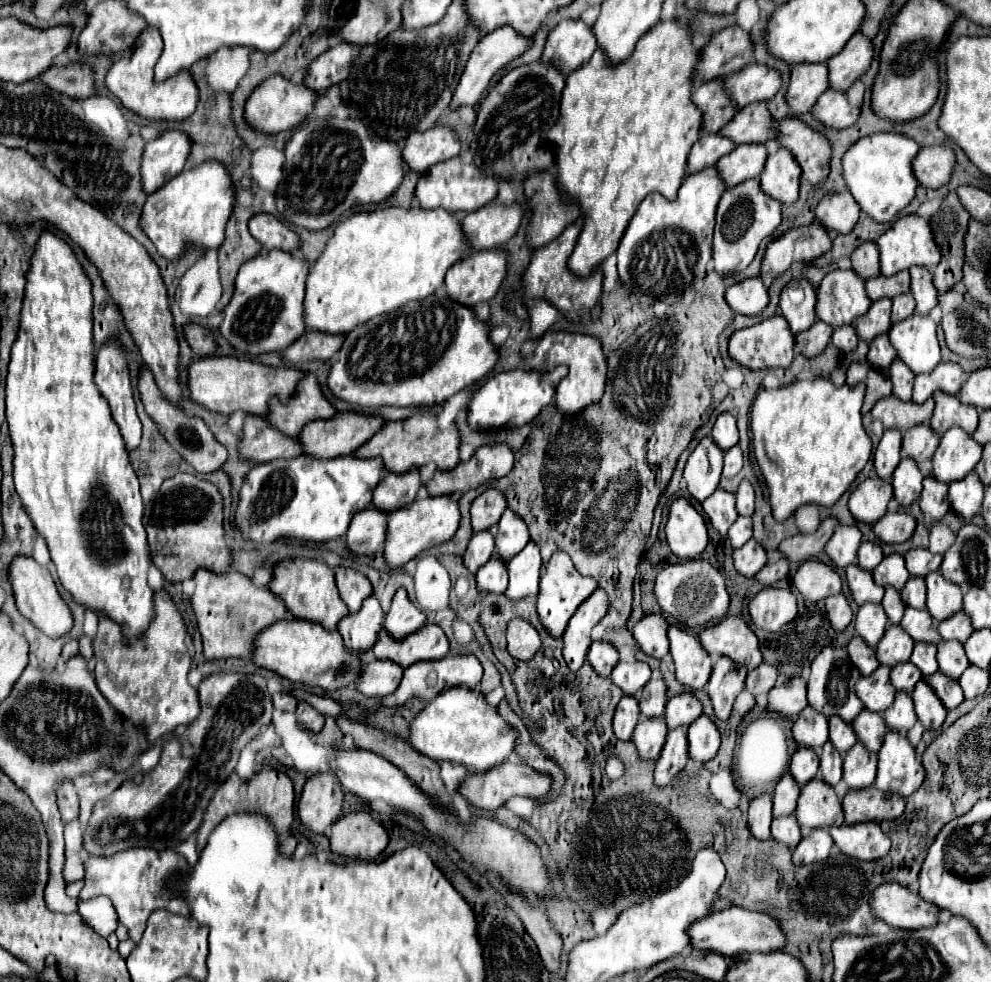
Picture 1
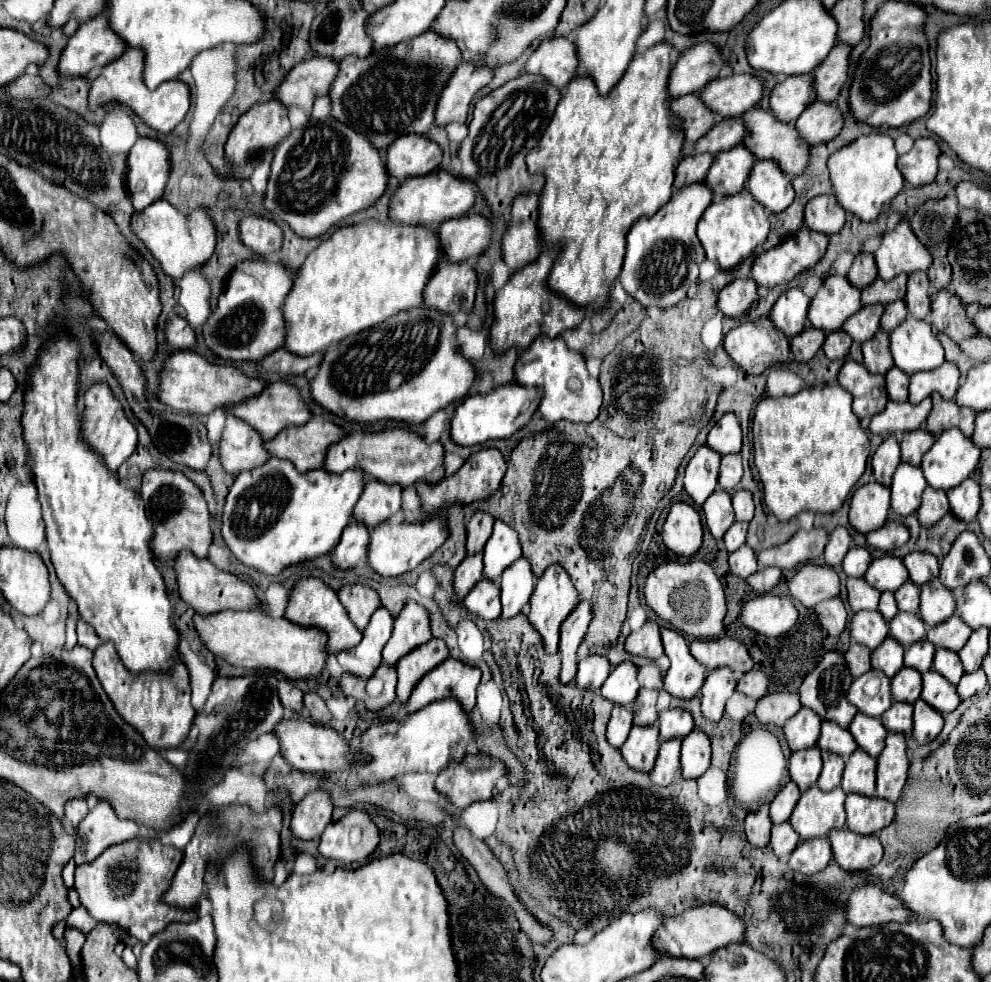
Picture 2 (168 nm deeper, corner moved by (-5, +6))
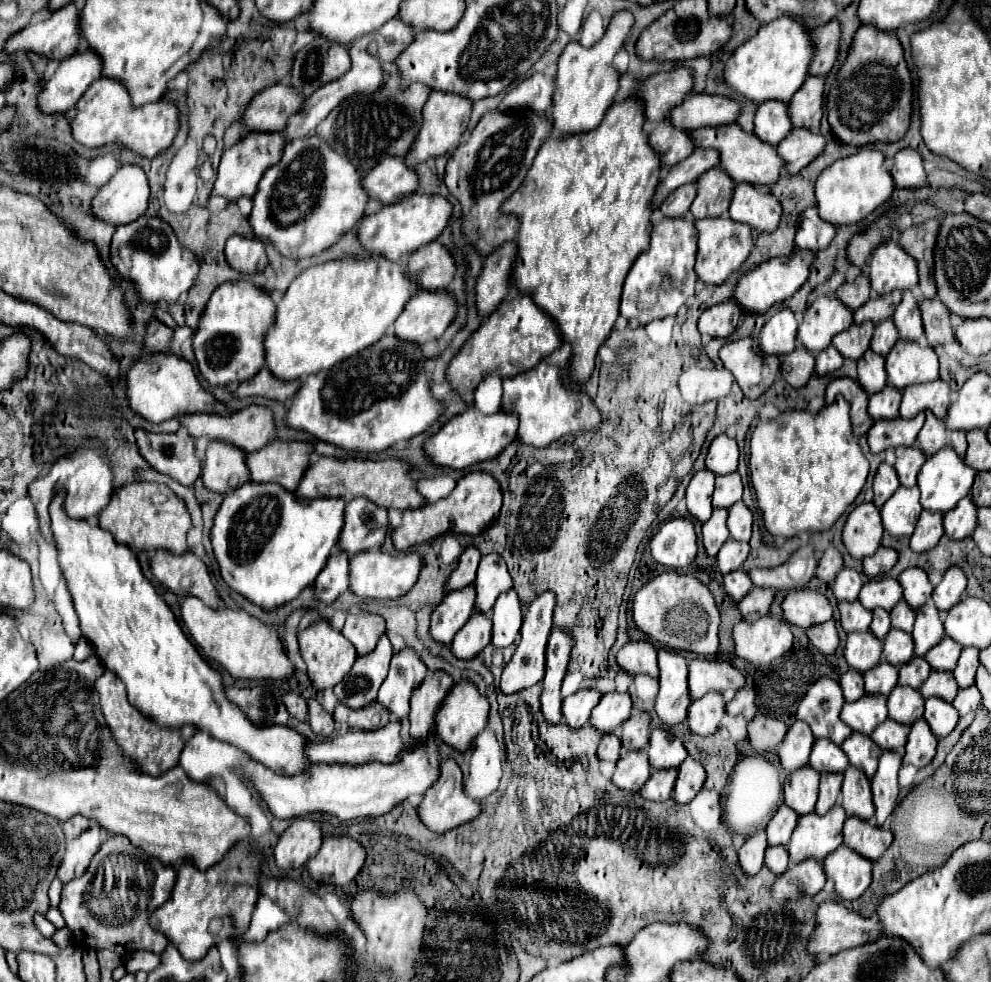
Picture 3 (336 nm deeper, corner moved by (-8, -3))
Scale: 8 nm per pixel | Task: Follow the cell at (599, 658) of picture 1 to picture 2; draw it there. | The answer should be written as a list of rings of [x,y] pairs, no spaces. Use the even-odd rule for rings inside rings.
[[[588,654],[582,658],[582,664],[578,664],[576,684],[582,688],[600,688],[608,674],[612,672],[612,664],[606,656],[600,654]]]

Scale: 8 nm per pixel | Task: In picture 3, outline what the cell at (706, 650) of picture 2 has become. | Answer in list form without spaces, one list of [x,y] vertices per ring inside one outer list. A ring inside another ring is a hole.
[[[697,657],[689,663],[689,697],[695,701],[709,691],[723,693],[727,689],[739,691],[745,685],[741,671],[731,667],[727,661],[709,661]]]

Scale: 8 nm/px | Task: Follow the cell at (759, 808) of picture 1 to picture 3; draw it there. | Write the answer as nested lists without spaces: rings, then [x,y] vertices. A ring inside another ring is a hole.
[[[761,831],[761,833],[749,837],[743,843],[743,847],[737,851],[739,853],[739,867],[747,877],[753,877],[761,871],[765,849],[767,849],[767,839],[765,839],[765,831]]]

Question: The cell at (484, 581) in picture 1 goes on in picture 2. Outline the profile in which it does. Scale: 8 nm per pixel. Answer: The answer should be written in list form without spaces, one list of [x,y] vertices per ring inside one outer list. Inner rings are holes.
[[[484,578],[468,592],[468,596],[464,598],[464,606],[474,616],[480,616],[484,620],[494,620],[500,616],[502,608],[498,596],[500,596],[498,582]]]

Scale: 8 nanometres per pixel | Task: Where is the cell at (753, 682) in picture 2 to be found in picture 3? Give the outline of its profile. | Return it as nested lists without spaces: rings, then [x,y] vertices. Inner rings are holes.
[[[739,689],[735,697],[725,705],[727,715],[743,715],[747,721],[751,721],[757,713],[755,705],[755,691],[751,689]]]

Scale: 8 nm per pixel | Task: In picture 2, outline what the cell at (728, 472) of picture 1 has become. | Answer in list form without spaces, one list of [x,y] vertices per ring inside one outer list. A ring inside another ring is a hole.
[[[726,454],[722,456],[722,466],[720,466],[720,486],[724,490],[732,490],[742,478],[742,456],[740,454]]]

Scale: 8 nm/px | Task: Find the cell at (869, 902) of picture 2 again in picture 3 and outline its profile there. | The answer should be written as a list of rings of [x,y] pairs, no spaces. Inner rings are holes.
[[[831,901],[831,903],[821,903],[819,909],[817,909],[817,917],[815,917],[815,929],[809,937],[809,943],[807,943],[807,953],[815,957],[817,963],[821,963],[821,955],[837,955],[841,951],[847,951],[847,949],[855,949],[855,947],[861,947],[865,943],[871,943],[879,937],[879,931],[881,927],[877,925],[877,919],[867,919],[867,917],[861,917],[859,913],[855,911],[849,911],[843,903],[839,901]]]

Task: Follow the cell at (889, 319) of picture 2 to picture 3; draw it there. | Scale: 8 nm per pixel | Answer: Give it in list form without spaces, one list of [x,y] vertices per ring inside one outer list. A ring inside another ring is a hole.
[[[883,321],[881,325],[875,325],[875,331],[873,331],[873,337],[871,337],[871,351],[873,353],[879,353],[885,357],[885,353],[889,353],[889,349],[897,343],[897,329],[893,325],[893,321]]]

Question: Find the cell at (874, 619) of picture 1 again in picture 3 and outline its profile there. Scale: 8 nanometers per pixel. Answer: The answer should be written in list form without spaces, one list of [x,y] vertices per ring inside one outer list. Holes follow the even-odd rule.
[[[849,633],[843,649],[847,665],[859,673],[873,669],[881,659],[881,641],[873,633]]]

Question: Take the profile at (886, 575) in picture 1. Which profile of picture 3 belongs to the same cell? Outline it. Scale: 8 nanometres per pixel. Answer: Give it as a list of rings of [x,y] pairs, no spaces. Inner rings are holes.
[[[883,577],[877,581],[875,579],[867,581],[861,587],[859,601],[869,611],[873,611],[877,607],[891,611],[901,601],[901,585],[897,585],[897,579],[889,579],[889,577]]]

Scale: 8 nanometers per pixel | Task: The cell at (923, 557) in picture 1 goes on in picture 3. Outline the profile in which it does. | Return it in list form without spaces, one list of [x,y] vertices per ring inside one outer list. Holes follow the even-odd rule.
[[[911,567],[905,569],[899,577],[897,577],[899,585],[903,587],[903,599],[907,601],[907,605],[911,609],[919,609],[921,605],[925,605],[931,597],[933,585],[927,579],[927,573],[919,567]]]

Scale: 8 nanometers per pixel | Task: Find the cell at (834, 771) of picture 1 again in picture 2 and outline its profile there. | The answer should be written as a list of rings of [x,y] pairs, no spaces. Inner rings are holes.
[[[822,750],[822,760],[824,760],[824,768],[822,768],[822,774],[818,778],[818,786],[822,790],[832,790],[842,780],[844,760],[838,754],[830,752],[830,750]]]

